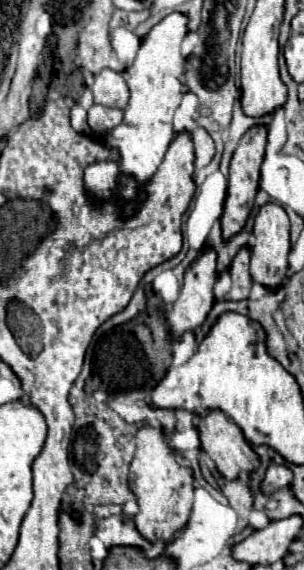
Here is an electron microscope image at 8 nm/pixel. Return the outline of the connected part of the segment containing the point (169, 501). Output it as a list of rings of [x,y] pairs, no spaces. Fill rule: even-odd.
[[[141,427],[135,435],[137,449],[131,461],[131,491],[137,497],[139,513],[135,515],[137,531],[149,541],[169,543],[175,533],[185,529],[193,505],[193,475],[191,469],[179,467],[171,447],[165,443],[165,435],[153,427]]]

